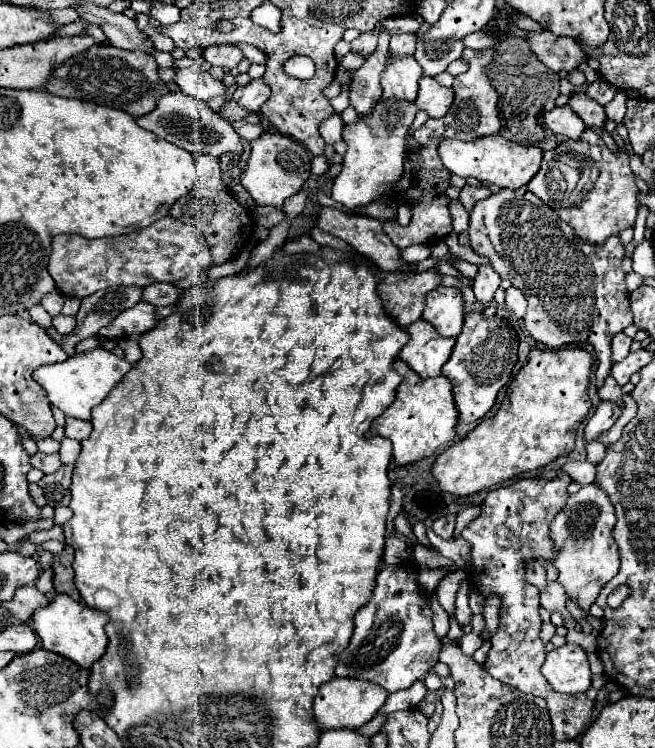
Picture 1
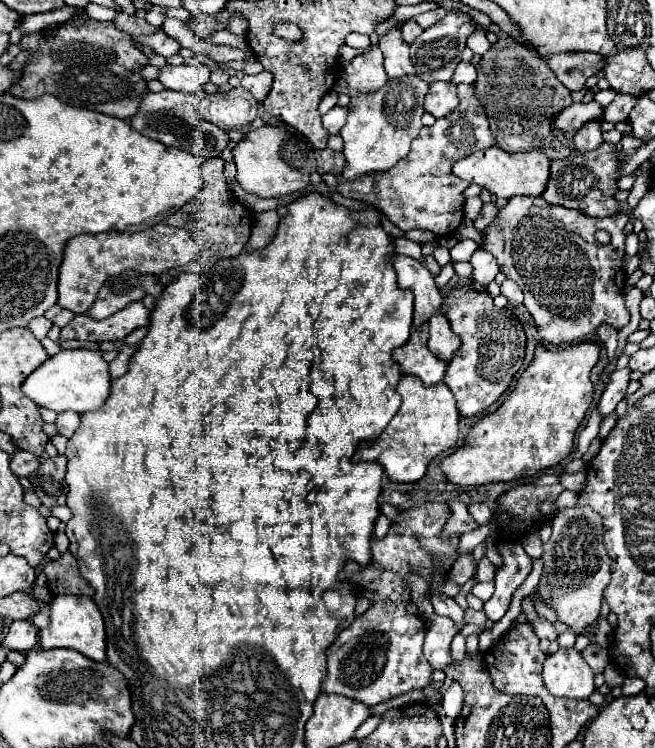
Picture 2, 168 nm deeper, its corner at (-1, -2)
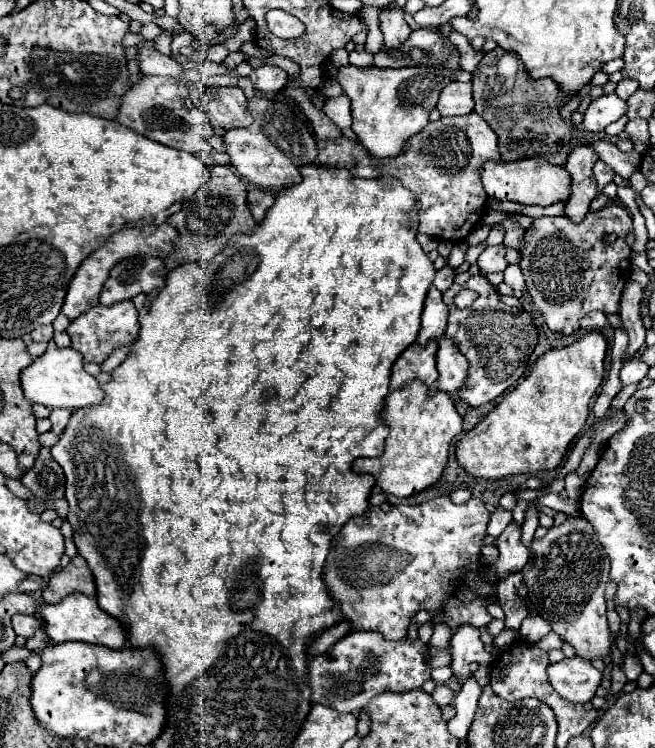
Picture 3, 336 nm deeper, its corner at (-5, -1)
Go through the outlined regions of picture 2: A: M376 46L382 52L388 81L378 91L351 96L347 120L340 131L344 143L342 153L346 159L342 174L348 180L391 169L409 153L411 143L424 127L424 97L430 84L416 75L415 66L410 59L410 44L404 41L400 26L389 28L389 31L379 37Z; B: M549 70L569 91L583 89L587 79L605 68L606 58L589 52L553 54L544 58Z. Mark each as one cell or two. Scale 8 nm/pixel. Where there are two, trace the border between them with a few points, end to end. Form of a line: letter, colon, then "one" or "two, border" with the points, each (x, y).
A: two, border (415, 74), (404, 74), (401, 77), (388, 79)
B: one

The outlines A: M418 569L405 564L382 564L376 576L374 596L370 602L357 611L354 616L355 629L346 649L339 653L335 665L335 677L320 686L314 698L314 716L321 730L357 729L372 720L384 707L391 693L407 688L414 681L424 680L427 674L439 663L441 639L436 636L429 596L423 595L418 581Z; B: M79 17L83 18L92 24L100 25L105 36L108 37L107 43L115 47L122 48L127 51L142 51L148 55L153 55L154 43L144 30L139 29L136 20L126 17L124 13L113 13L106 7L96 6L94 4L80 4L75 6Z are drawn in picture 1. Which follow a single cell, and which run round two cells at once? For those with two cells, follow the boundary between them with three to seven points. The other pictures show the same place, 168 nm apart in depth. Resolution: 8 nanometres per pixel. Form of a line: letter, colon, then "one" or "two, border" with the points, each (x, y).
A: two, border (335, 676), (367, 679), (381, 685), (390, 693)
B: one

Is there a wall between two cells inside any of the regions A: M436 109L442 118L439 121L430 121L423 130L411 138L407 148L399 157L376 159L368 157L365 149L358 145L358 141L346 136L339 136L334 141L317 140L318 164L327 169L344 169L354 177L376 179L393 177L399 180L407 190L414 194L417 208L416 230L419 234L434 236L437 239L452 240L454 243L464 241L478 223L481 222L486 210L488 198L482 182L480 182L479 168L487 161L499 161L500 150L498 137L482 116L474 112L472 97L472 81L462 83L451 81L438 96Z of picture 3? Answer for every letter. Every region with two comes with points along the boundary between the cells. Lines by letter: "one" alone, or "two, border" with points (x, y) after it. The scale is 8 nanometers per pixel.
A: two, border (473, 111), (464, 115), (442, 117)

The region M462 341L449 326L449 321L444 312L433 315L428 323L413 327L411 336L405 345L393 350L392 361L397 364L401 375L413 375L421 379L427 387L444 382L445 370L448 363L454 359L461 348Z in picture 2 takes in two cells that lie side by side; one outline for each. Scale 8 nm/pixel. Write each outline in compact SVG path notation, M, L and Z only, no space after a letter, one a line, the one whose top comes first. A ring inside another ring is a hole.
M444 312L433 315L428 325L427 347L429 351L448 365L454 359L457 350L461 348L462 341L457 334L453 333Z
M428 323L413 327L407 343L393 350L392 361L397 364L401 375L413 375L431 387L444 382L447 365L429 351L428 336Z

